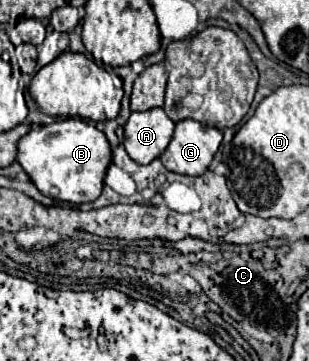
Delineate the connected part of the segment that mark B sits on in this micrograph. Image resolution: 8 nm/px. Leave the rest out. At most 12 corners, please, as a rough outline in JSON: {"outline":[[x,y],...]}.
{"outline":[[65,118],[33,126],[17,162],[41,194],[93,202],[107,136]]}

